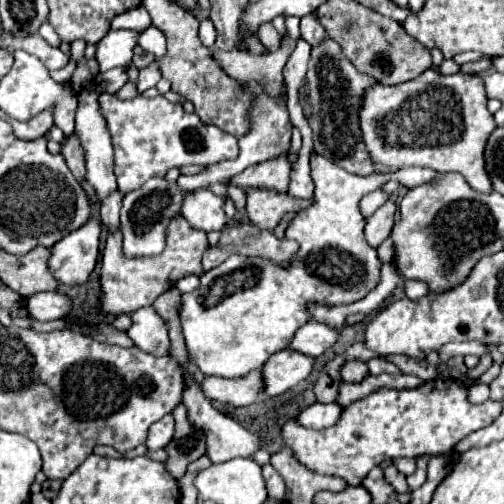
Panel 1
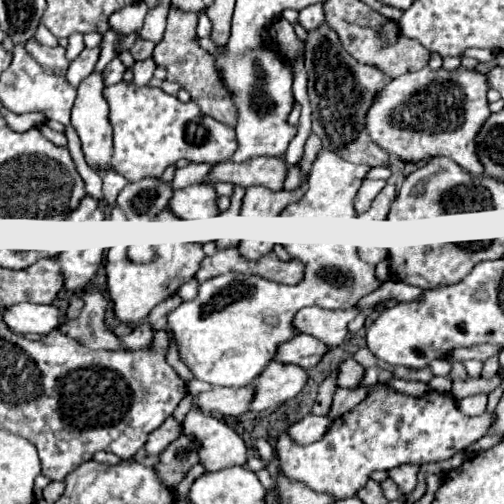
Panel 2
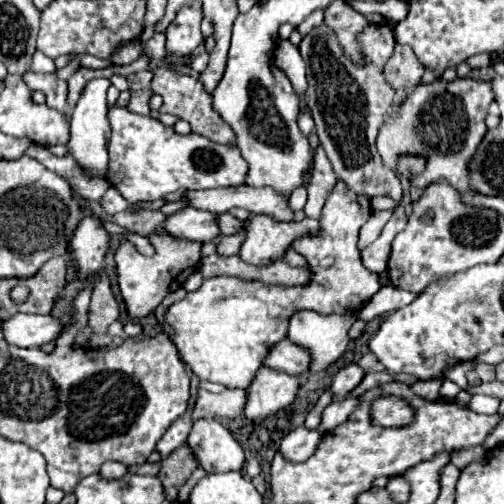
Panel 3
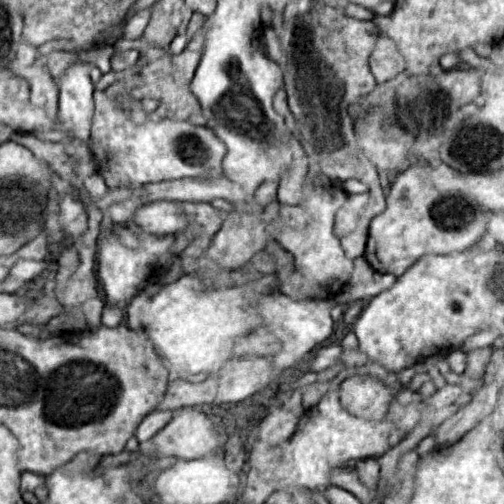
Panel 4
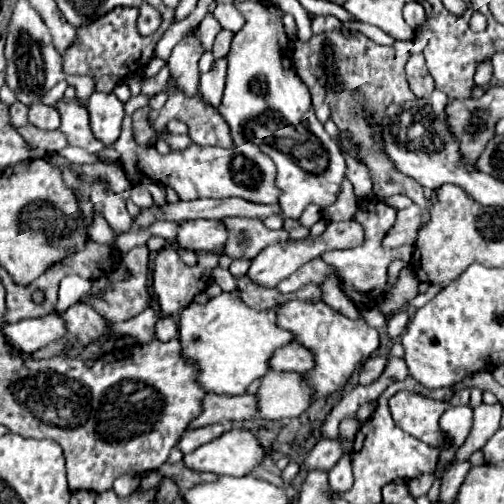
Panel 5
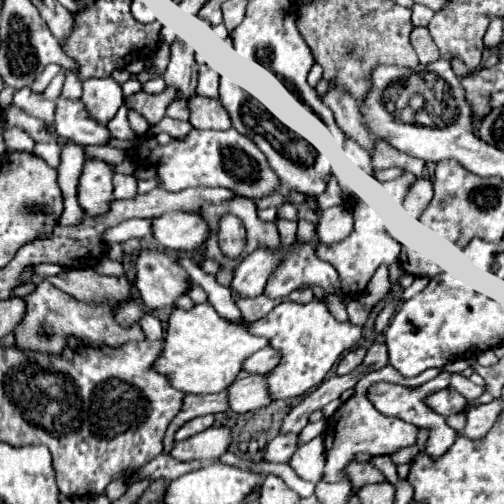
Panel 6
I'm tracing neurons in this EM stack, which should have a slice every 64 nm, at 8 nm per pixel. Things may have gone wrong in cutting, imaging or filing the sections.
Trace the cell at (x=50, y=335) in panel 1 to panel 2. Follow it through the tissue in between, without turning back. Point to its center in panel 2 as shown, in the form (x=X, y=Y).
(x=68, y=400)

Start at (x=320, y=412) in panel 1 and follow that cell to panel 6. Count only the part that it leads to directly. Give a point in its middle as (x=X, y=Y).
(x=285, y=445)

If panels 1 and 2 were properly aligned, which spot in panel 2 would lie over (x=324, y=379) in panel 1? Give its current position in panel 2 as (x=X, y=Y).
(x=325, y=389)

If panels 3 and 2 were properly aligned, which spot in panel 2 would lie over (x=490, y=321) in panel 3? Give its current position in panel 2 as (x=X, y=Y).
(x=485, y=316)

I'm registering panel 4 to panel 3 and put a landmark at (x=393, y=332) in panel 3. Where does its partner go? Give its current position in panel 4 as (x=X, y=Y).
(x=374, y=317)

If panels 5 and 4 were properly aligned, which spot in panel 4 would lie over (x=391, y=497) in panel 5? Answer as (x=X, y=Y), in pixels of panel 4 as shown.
(x=334, y=480)

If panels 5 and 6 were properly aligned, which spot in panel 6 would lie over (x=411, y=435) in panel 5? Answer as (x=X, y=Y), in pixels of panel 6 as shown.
(x=391, y=413)

